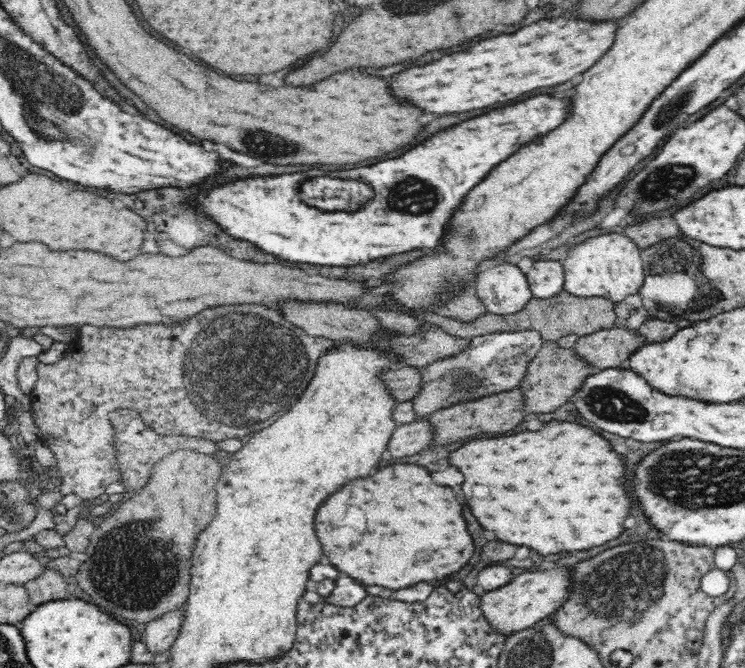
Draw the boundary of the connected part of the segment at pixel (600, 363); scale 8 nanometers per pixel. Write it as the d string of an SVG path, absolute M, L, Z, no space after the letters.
M618 320L612 327L582 336L575 349L590 364L601 370L614 368L624 362L638 346L644 344L646 336L638 332L636 329L627 328L623 321Z

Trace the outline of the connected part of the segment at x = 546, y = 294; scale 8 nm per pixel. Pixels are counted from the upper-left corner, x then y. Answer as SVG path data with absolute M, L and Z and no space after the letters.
M534 261L526 273L534 297L545 300L551 297L556 298L557 294L564 292L565 272L560 262Z

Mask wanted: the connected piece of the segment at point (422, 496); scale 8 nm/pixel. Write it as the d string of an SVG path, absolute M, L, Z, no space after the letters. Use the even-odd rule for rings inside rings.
M396 464L396 468L386 466L372 476L356 478L344 484L318 506L314 514L314 532L322 544L322 552L340 572L354 578L361 586L386 586L392 590L456 572L470 560L474 550L452 490L436 486L422 466L412 464ZM356 522L362 522L362 532L354 532Z

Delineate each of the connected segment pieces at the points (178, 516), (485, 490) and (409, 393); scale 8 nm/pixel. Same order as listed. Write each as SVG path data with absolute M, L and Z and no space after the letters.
M185 449L163 457L150 468L148 480L140 492L137 491L125 502L120 502L110 516L94 526L77 574L77 583L84 592L90 594L94 604L102 606L118 620L126 618L140 623L150 622L168 610L186 605L188 594L191 593L190 570L196 538L204 530L204 524L208 524L208 520L212 518L216 506L216 482L223 470L218 455Z
M554 422L546 424L542 430L526 430L510 436L474 438L452 450L448 462L464 472L462 496L468 496L470 488L470 508L482 530L496 530L500 540L524 544L544 556L586 550L618 538L622 532L620 522L630 510L630 500L624 492L626 474L620 466L620 456L610 452L610 446L602 436L572 422Z
M406 366L398 372L386 374L386 381L397 402L406 402L413 400L423 391L424 373L420 367Z

